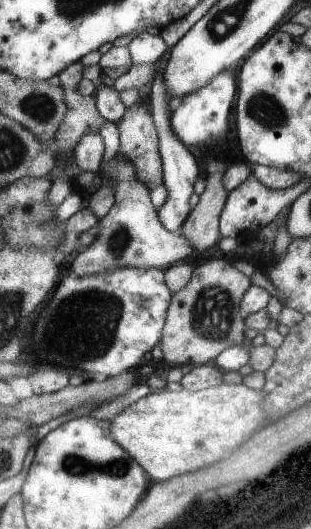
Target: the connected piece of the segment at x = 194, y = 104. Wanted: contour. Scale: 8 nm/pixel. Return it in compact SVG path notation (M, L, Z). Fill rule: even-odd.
M230 67L219 72L209 83L175 104L168 122L174 136L184 146L200 144L207 149L215 149L221 145L221 139L227 131L227 115L235 93L235 79L229 70Z

